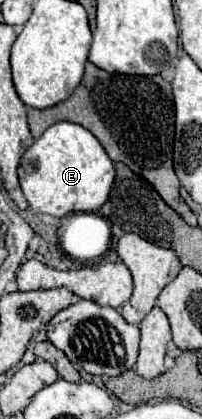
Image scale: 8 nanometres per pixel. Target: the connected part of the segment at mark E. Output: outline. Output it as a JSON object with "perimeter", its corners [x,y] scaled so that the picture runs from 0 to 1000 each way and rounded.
{"perimeter":[[[297,289],[238,303],[119,365],[89,425],[158,504],[317,518],[356,504],[475,504],[525,484],[564,437],[564,394],[436,308],[347,289]]]}

